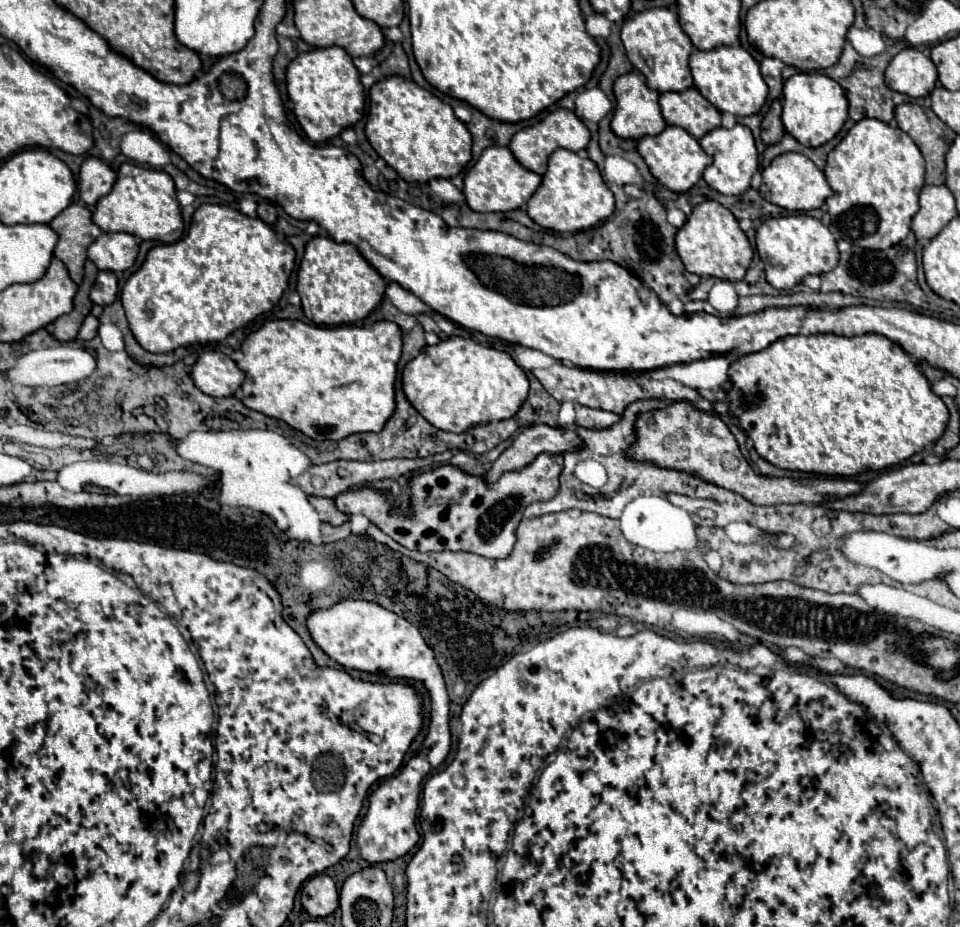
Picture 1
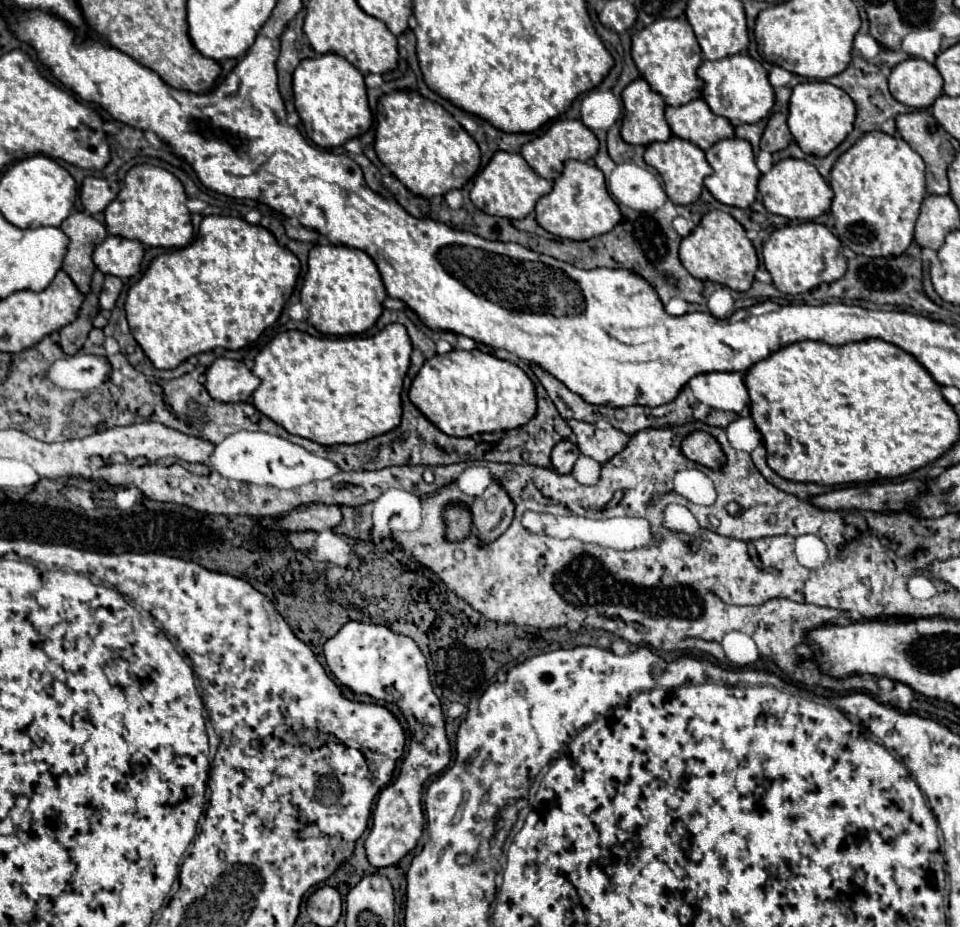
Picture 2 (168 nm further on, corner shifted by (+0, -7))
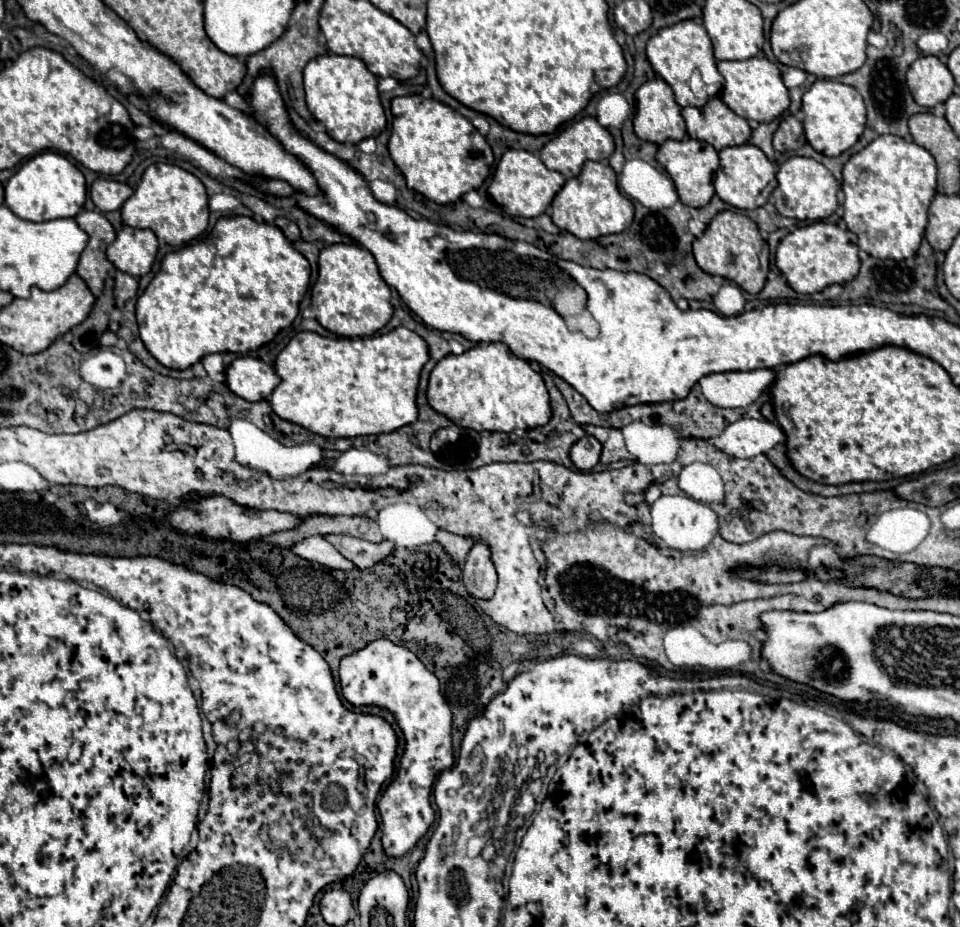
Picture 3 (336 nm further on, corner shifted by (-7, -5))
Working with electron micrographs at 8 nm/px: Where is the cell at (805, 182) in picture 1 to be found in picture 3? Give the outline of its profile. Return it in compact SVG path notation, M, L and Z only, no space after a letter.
M792 156L784 164L780 164L780 170L776 174L778 186L772 192L772 204L782 216L798 218L798 220L824 220L838 208L838 190L840 184L834 180L830 170L822 166L820 162L804 156Z

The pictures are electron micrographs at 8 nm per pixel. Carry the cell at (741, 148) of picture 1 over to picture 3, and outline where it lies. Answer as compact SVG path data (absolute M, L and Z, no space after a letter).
M742 144L722 148L718 156L720 156L720 168L714 176L714 188L720 200L740 210L752 210L764 206L768 202L768 196L776 188L776 172L772 162L764 156L764 152L752 144Z

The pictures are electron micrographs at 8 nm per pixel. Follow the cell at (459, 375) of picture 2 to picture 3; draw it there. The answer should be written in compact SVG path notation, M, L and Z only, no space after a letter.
M476 344L460 356L448 354L444 360L436 364L430 372L430 382L426 390L428 404L448 420L452 420L458 428L470 428L476 432L512 432L516 428L536 428L544 426L550 420L550 402L544 380L538 372L530 368L530 364L516 354L506 344Z

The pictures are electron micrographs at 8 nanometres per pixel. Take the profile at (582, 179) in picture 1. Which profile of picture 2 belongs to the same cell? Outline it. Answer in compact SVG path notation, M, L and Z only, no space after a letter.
M567 160L565 170L555 180L553 190L543 196L537 206L537 222L551 234L569 240L589 240L607 234L621 220L621 210L609 196L603 172L587 162Z

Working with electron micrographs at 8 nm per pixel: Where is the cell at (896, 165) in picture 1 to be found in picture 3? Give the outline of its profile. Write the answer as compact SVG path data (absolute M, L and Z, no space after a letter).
M884 134L854 154L842 170L844 222L858 236L860 250L874 258L906 260L918 252L928 206L936 194L934 156L900 136Z

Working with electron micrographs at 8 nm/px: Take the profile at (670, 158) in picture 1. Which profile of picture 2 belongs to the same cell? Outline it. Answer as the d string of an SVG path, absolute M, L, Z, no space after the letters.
M671 136L667 142L649 144L647 152L645 152L645 162L661 174L661 178L665 182L665 192L667 192L669 200L675 204L697 202L697 198L701 196L701 190L703 190L703 178L713 172L713 168L705 160L705 152L699 146L695 146L687 140L681 140L677 136Z

